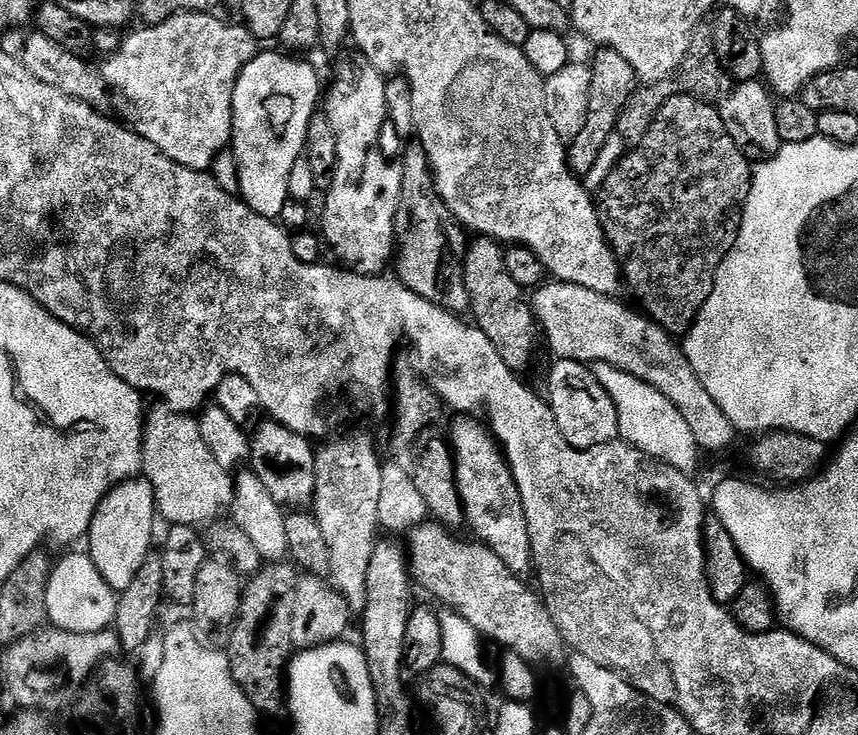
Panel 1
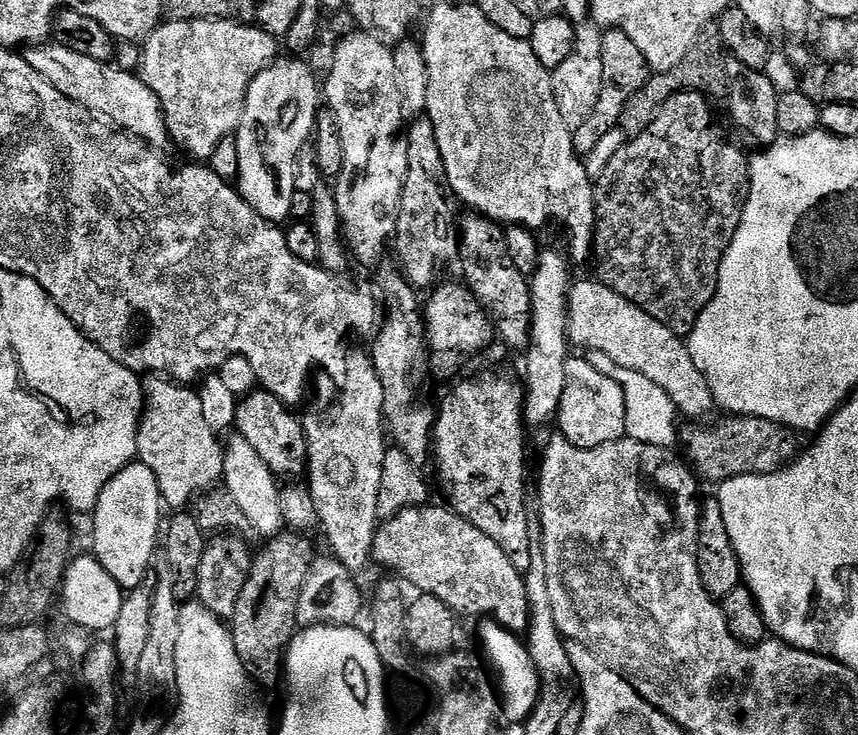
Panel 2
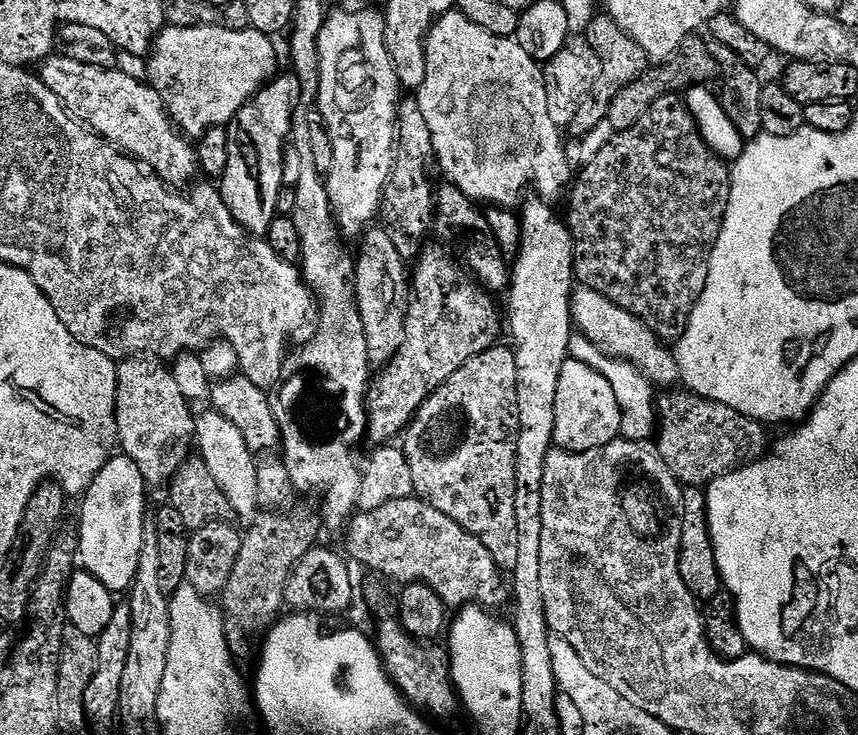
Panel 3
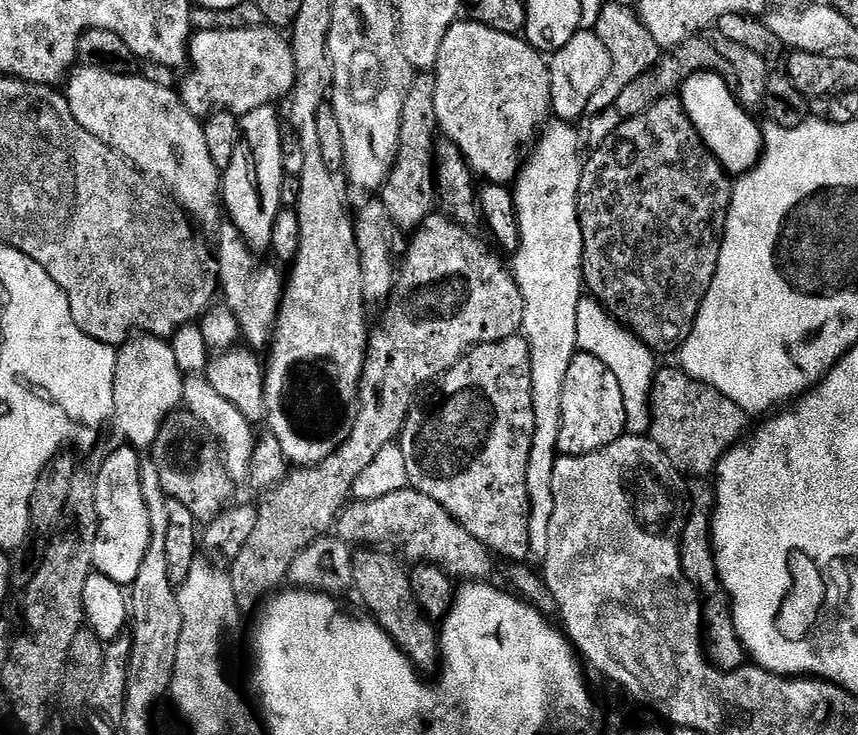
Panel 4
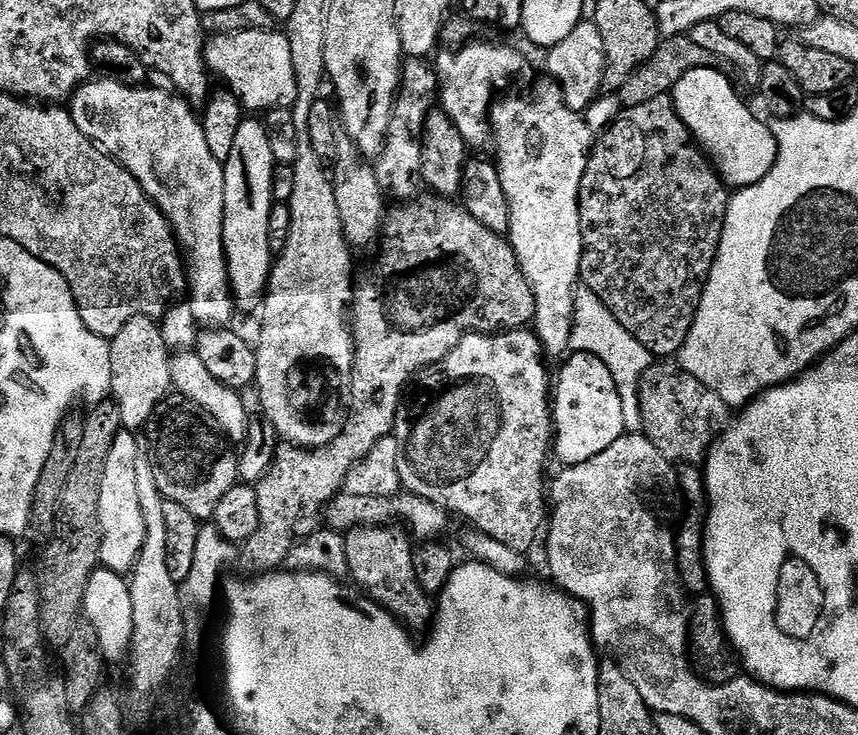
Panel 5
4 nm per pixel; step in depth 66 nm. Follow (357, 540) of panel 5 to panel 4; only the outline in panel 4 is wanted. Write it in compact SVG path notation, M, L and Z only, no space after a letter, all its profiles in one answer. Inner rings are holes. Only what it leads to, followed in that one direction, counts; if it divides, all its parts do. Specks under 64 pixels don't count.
M364 546L353 555L352 584L354 588L360 591L365 606L373 612L369 613L374 617L376 623L381 624L393 642L408 655L408 661L415 664L421 673L427 674L435 664L437 667L442 660L440 655L440 634L437 625L420 608L418 598L415 597L414 590L411 589L409 569L400 565L400 562L402 563L401 557L391 551L388 551L389 553L382 551L386 550L381 550L376 546Z

